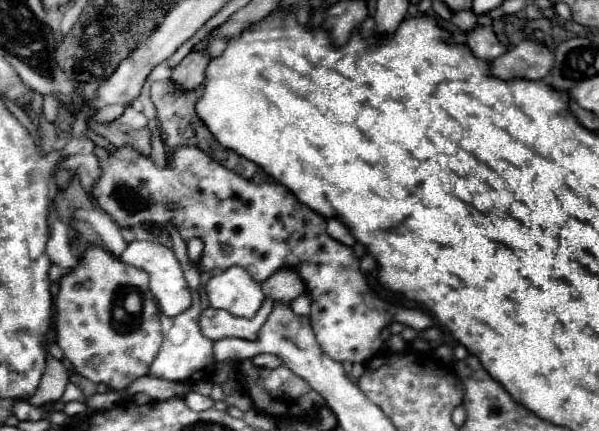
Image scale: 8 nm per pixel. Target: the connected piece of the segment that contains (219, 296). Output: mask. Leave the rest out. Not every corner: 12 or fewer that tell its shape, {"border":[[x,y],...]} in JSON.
{"border":[[240,266],[206,282],[212,308],[252,318],[264,302],[260,284]]}

